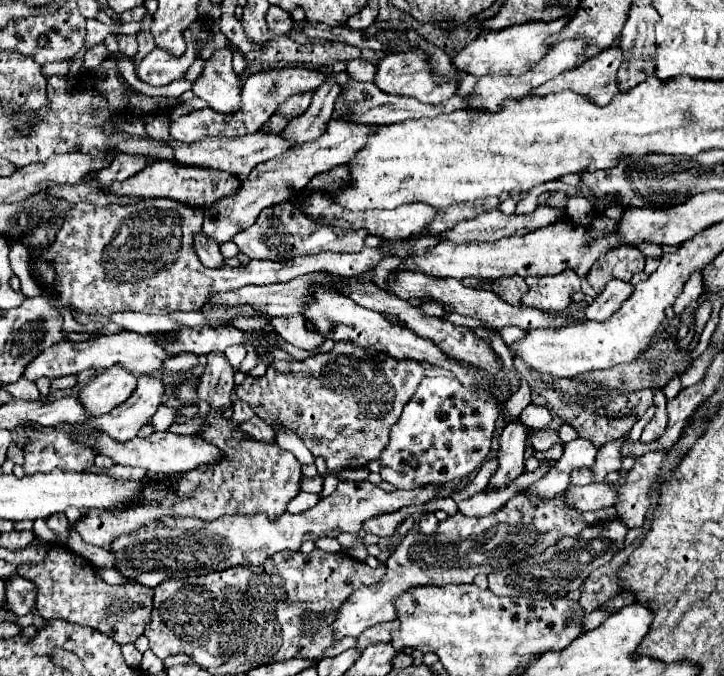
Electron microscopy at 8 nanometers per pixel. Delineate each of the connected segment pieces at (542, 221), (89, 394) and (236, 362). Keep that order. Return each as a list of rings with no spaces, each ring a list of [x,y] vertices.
[[[539,206],[531,214],[503,214],[501,210],[493,208],[483,214],[479,214],[473,220],[463,220],[451,230],[445,230],[443,236],[447,236],[453,244],[467,244],[471,240],[499,240],[503,236],[513,236],[513,234],[523,234],[531,232],[535,228],[543,228],[547,224],[553,224],[557,220],[565,218],[565,214],[559,208],[547,208]]]
[[[113,364],[111,368],[99,372],[79,394],[83,404],[87,404],[87,412],[107,414],[121,402],[125,402],[135,390],[137,376],[131,374],[121,364]]]
[[[234,345],[226,349],[225,355],[229,363],[233,366],[234,370],[237,370],[241,362],[246,357],[246,349],[243,345]]]

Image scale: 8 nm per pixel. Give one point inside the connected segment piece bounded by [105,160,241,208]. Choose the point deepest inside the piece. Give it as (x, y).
(197, 186)

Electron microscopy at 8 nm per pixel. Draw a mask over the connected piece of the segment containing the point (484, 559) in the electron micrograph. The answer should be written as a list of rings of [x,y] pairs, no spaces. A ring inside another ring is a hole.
[[[517,492],[505,506],[487,516],[465,516],[463,512],[449,516],[439,524],[439,530],[433,536],[411,530],[399,542],[395,554],[389,556],[385,576],[375,586],[365,586],[353,592],[337,610],[337,620],[333,624],[335,640],[341,640],[343,636],[359,636],[369,626],[395,620],[395,600],[411,588],[471,584],[477,574],[487,576],[511,570],[513,564],[519,564],[527,556],[543,554],[563,536],[577,536],[587,526],[583,514],[569,506],[563,494],[545,500],[527,492]]]

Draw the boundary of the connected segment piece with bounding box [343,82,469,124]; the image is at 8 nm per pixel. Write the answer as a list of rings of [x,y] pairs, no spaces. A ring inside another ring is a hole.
[[[351,82],[349,86],[343,86],[343,94],[355,114],[353,122],[359,122],[359,124],[395,124],[395,122],[403,122],[403,120],[411,120],[411,118],[425,118],[425,116],[431,118],[441,112],[453,112],[457,108],[469,108],[469,96],[455,94],[441,104],[423,104],[411,96],[393,96],[393,94],[381,92],[371,82]]]

